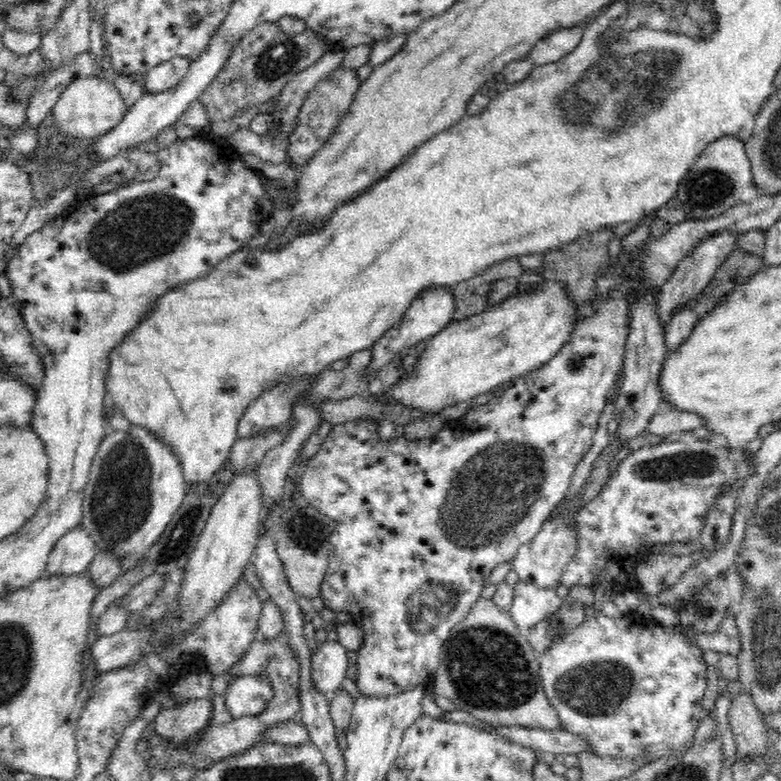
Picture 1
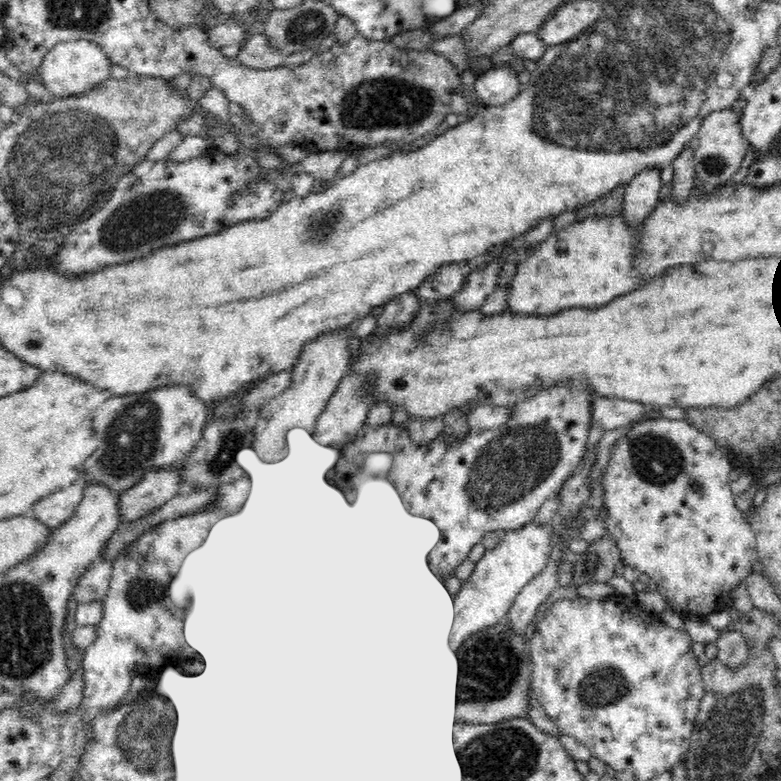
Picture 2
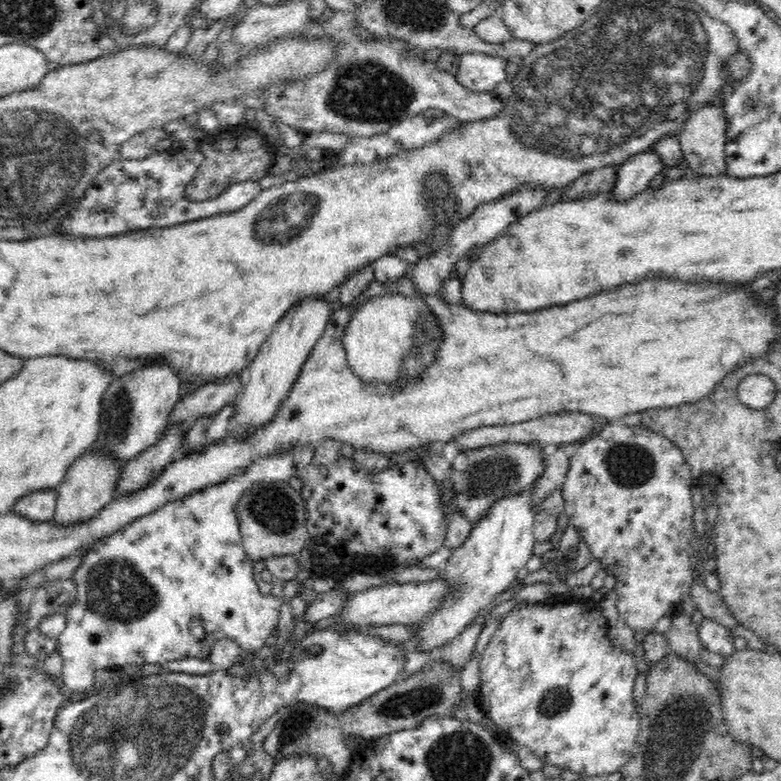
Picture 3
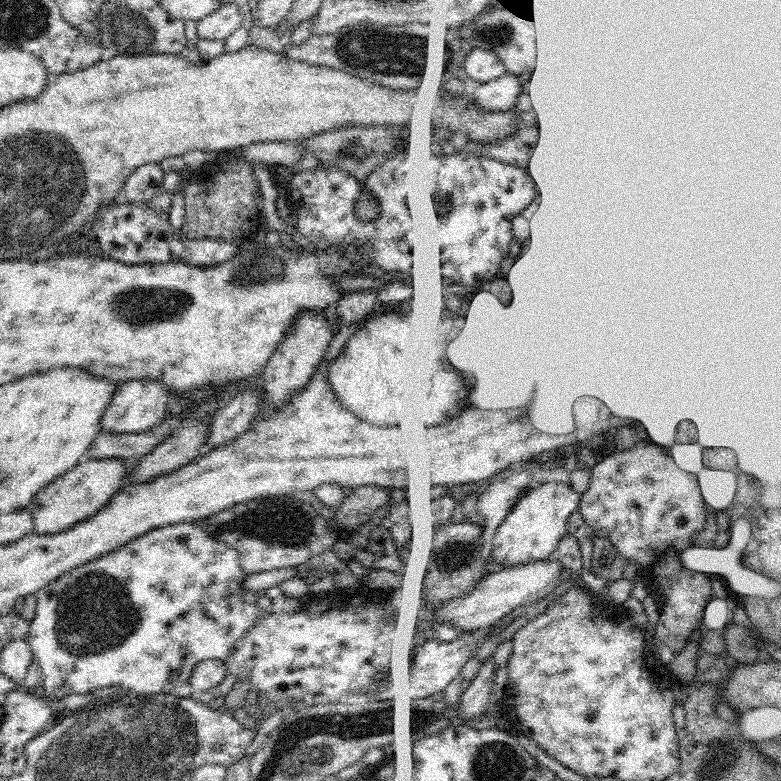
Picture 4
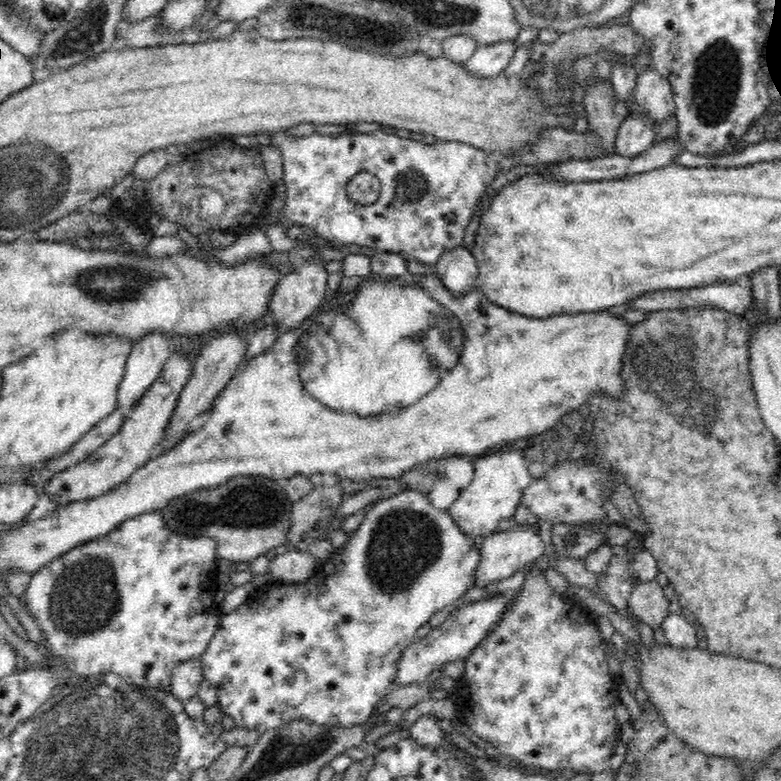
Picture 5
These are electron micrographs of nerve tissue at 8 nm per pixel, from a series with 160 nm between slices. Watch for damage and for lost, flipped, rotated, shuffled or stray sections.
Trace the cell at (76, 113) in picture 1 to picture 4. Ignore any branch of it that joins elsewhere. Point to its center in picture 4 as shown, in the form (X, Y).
(0, 76)

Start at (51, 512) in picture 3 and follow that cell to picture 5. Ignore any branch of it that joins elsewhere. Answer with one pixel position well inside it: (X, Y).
(10, 503)

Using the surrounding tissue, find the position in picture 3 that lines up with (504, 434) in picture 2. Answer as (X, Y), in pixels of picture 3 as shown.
(479, 447)

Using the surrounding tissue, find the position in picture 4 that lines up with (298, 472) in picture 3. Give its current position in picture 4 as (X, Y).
(315, 493)

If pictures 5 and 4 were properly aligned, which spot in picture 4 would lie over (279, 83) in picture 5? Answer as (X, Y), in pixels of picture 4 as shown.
(277, 97)

